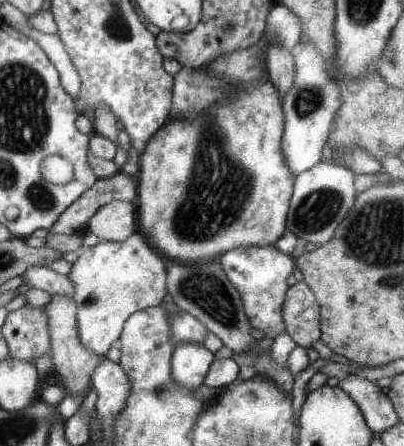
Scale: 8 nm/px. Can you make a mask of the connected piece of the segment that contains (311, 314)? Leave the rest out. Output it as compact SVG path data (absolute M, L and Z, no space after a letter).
M294 281L286 293L285 332L303 349L320 339L319 306L305 282Z

